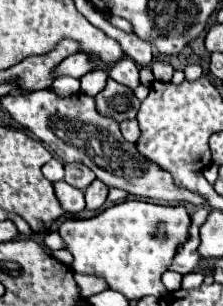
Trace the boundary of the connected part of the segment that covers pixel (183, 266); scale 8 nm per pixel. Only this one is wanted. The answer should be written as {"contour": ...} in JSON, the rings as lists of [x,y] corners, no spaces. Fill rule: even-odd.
{"contour":[[[193,217],[191,219],[189,237],[187,237],[185,243],[181,243],[181,247],[177,247],[177,255],[173,257],[173,263],[167,269],[185,275],[185,273],[191,273],[195,267],[199,267],[203,263],[203,259],[197,253],[197,247],[199,247],[199,227],[203,223],[205,223],[205,217]]]}

